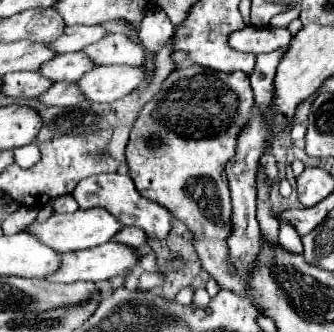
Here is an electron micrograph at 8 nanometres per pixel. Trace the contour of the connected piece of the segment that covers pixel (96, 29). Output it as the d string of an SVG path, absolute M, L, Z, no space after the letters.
M70 26L64 30L62 38L50 42L48 46L54 48L72 48L72 50L56 50L58 54L62 52L78 52L84 50L86 46L98 42L100 38L104 38L108 32L102 26Z

